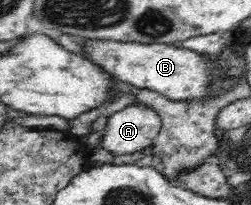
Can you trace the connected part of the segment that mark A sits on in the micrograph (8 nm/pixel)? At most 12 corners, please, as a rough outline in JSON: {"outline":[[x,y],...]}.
{"outline":[[135,102],[109,117],[101,144],[119,156],[152,146],[158,112]]}

